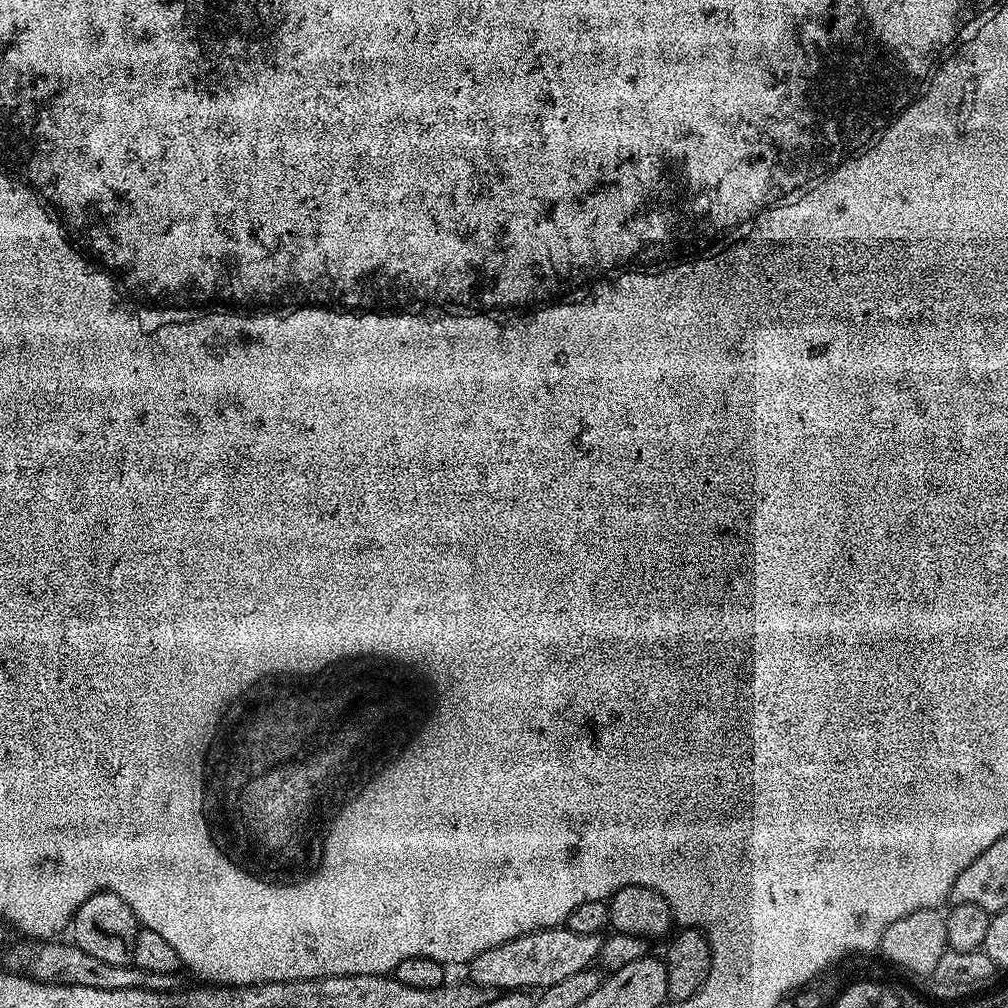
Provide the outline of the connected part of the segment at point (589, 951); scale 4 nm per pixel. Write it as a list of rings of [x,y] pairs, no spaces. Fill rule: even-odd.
[[[566,926],[543,928],[540,932],[514,938],[502,946],[482,950],[482,954],[468,961],[467,979],[497,990],[543,990],[554,986],[554,982],[562,982],[562,978],[570,978],[570,974],[592,968],[599,957],[601,943],[599,935],[578,934]]]

